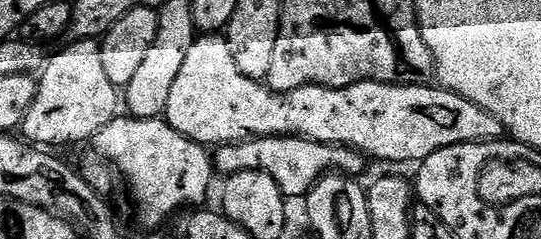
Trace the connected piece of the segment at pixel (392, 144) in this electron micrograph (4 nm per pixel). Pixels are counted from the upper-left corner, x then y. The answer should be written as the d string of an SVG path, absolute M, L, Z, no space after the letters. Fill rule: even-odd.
M224 36L197 37L178 71L178 80L174 80L166 121L179 134L205 148L228 146L231 142L245 142L248 138L305 138L327 146L347 146L380 162L413 164L423 162L442 148L467 142L499 142L506 134L498 116L490 116L490 112L478 108L478 104L460 94L432 84L402 86L395 82L359 82L345 90L329 86L303 86L289 94L276 94L264 82L255 82L238 72L238 64L234 64L230 44Z

